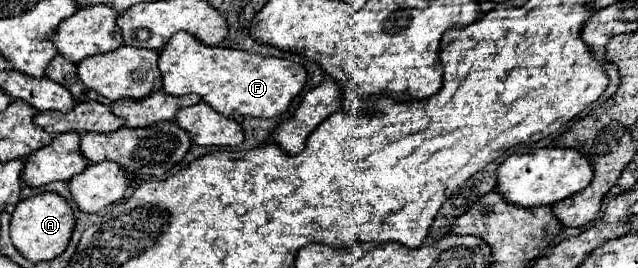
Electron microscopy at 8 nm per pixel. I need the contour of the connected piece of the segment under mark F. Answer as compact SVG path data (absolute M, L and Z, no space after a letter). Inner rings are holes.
M189 32L173 34L159 52L157 66L163 78L163 92L171 96L197 94L205 104L227 118L279 116L289 108L291 100L307 82L305 68L291 60L249 54L223 46L205 46Z

